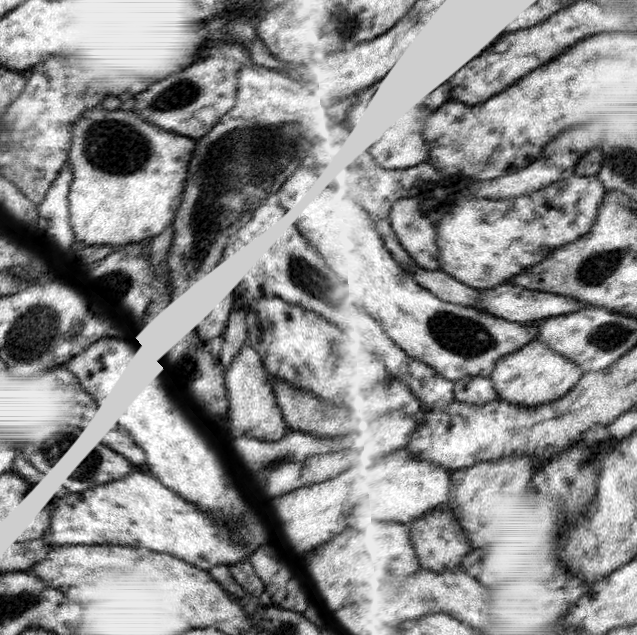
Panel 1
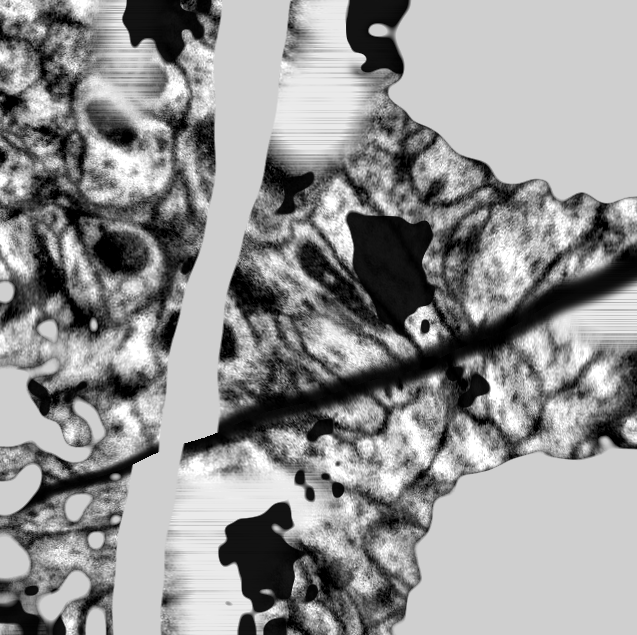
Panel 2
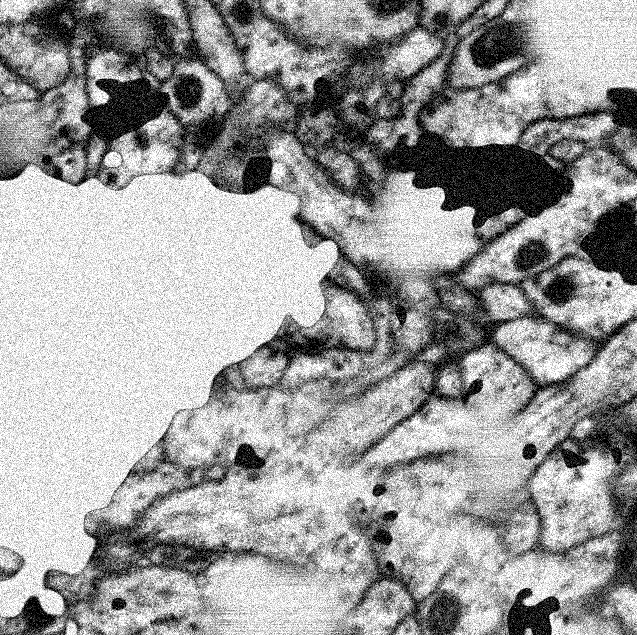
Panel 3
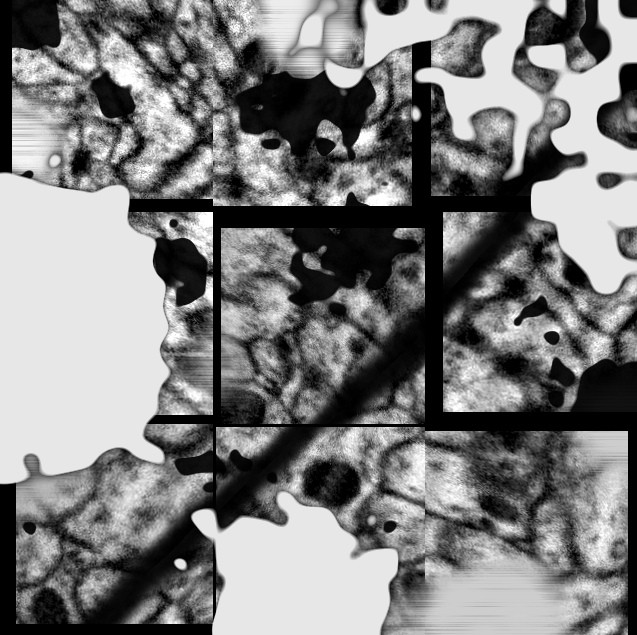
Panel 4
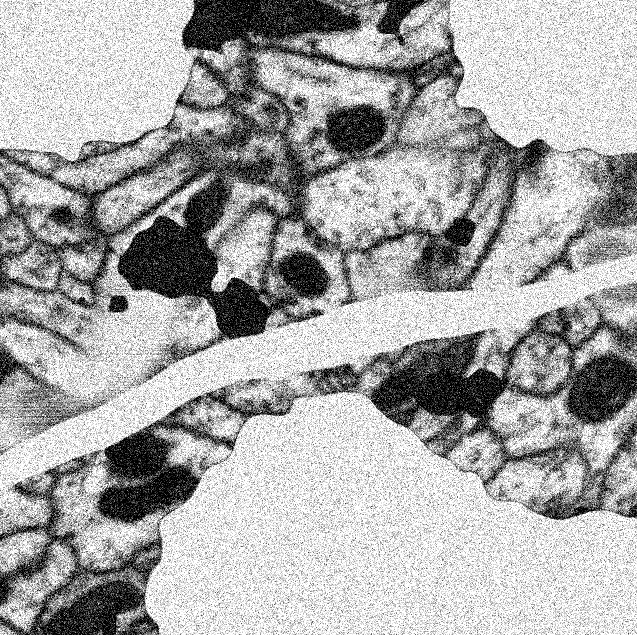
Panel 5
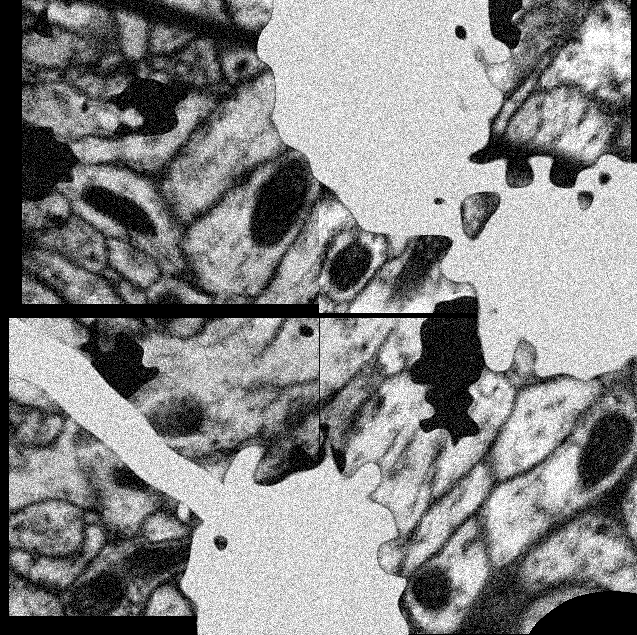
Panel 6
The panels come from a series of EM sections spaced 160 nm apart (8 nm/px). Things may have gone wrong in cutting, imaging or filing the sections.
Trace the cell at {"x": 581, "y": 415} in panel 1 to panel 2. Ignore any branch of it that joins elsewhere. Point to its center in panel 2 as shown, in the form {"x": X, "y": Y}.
{"x": 469, "y": 454}

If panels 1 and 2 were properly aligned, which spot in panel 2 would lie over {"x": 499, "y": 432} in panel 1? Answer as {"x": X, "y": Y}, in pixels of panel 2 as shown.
{"x": 504, "y": 451}

